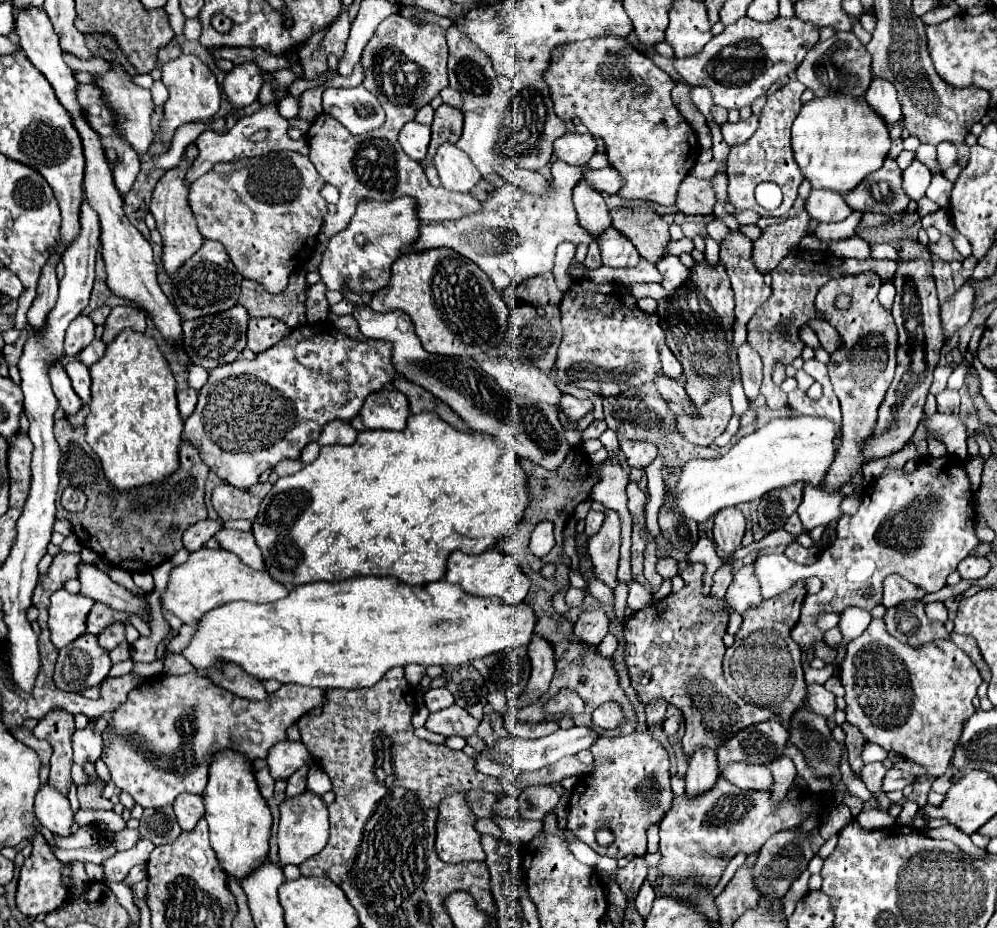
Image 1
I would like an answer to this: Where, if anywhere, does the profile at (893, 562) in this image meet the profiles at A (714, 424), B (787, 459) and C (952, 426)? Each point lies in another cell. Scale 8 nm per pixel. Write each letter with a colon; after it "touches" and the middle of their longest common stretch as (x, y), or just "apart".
A: apart
B: apart
C: touches (956, 457)

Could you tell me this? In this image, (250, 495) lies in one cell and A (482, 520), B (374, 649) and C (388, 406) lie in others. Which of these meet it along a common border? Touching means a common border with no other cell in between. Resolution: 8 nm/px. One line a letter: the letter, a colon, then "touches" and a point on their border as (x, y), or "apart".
A: touches (260, 503)
B: apart
C: apart

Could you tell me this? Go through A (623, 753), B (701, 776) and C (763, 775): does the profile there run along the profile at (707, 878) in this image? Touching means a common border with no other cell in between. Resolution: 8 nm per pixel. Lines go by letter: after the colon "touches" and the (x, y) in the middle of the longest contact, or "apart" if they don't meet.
A: touches (668, 810)
B: touches (702, 792)
C: touches (742, 788)

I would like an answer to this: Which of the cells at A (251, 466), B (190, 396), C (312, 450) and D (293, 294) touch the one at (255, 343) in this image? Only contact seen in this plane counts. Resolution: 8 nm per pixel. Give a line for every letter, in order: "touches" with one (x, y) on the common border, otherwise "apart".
A: touches (275, 343)
B: apart
C: apart
D: touches (273, 317)

